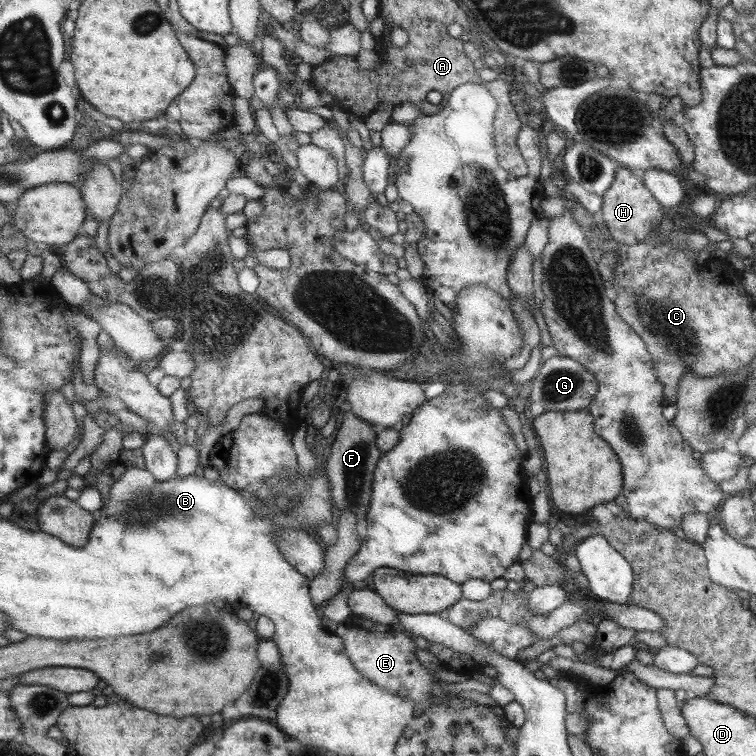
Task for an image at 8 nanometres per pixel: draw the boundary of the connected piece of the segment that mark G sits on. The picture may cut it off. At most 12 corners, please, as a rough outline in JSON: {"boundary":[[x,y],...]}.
{"boundary":[[556,355],[541,361],[529,401],[545,411],[588,408],[593,373]]}

